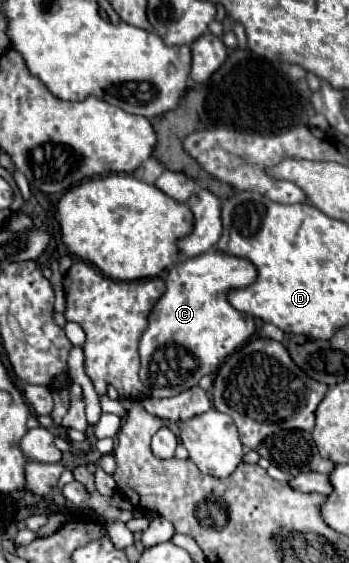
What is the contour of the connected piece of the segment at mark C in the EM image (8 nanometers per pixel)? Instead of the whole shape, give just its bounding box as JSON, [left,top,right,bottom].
[139,251,257,397]

